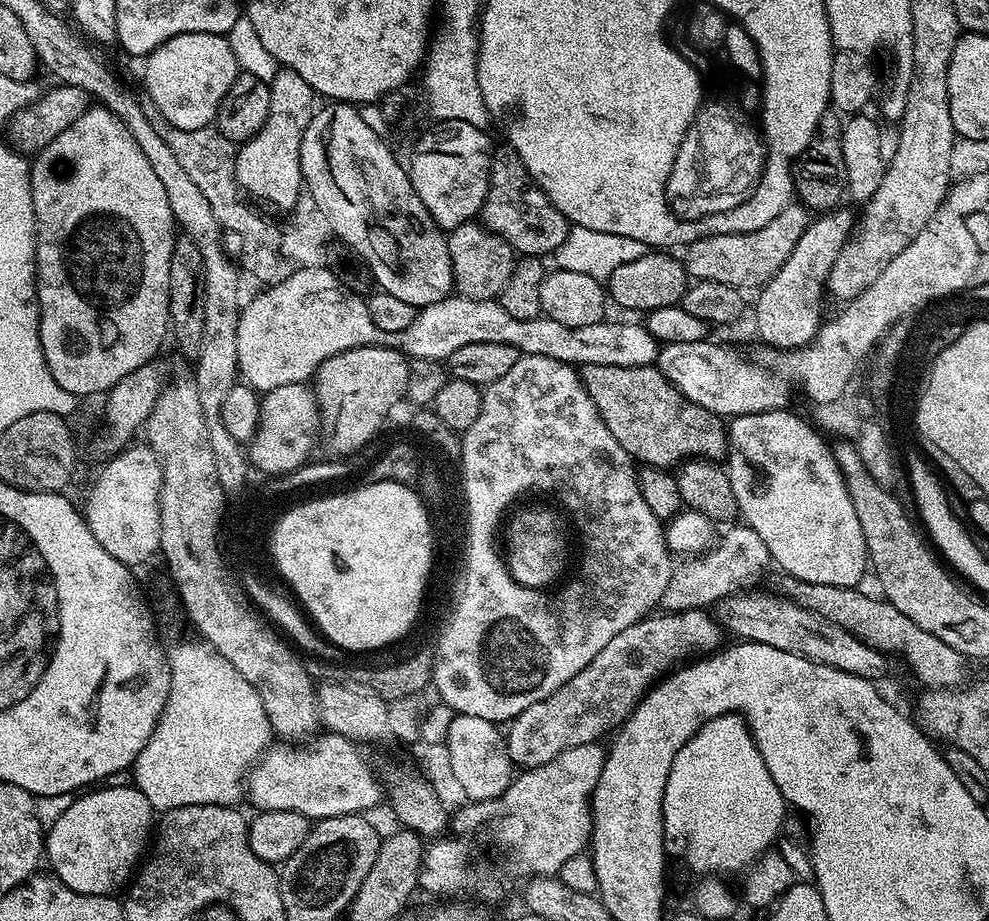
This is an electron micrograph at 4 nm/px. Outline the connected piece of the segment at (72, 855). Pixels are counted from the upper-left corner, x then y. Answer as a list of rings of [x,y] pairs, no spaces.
[[[100,786],[77,795],[70,810],[66,810],[66,814],[62,814],[62,818],[58,818],[58,822],[54,822],[46,834],[46,860],[47,863],[48,860],[52,863],[51,871],[62,883],[70,886],[70,890],[78,890],[91,896],[107,896],[115,893],[115,888],[122,887],[124,883],[125,887],[129,883],[134,869],[141,863],[149,847],[150,837],[154,832],[154,810],[150,802],[146,802],[146,794],[139,792],[135,786],[104,787],[108,786]]]

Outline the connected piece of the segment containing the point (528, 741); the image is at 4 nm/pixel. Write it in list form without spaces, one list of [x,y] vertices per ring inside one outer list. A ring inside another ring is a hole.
[[[692,608],[689,612],[656,615],[649,614],[634,626],[626,626],[622,634],[616,635],[603,650],[598,650],[598,655],[590,662],[590,666],[586,666],[586,670],[578,670],[578,674],[574,674],[570,682],[554,690],[554,694],[550,694],[542,702],[534,702],[534,706],[530,706],[507,725],[508,753],[513,765],[524,770],[537,768],[550,762],[550,758],[562,754],[562,750],[597,743],[603,732],[611,733],[628,719],[636,705],[644,699],[648,689],[673,667],[672,660],[683,661],[693,654],[711,654],[721,647],[721,625],[707,611]]]

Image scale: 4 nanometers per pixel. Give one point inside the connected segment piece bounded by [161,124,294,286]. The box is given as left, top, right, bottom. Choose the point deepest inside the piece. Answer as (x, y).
(209, 159)

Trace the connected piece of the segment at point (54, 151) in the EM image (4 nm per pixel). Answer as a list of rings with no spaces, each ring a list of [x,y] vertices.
[[[103,106],[88,108],[86,114],[82,114],[82,118],[78,118],[78,122],[74,122],[74,126],[70,126],[70,130],[62,130],[62,134],[58,134],[58,138],[54,138],[54,142],[50,142],[50,146],[46,146],[41,152],[35,153],[30,164],[30,175],[32,178],[32,205],[34,206],[34,218],[36,219],[36,297],[40,303],[40,341],[46,358],[46,366],[50,370],[50,374],[54,374],[54,382],[58,382],[58,386],[62,386],[62,390],[70,390],[70,394],[74,394],[77,398],[96,396],[99,392],[99,396],[107,394],[116,383],[125,378],[126,374],[131,374],[138,367],[155,361],[159,357],[158,354],[160,347],[164,344],[164,339],[166,341],[169,339],[168,287],[170,286],[170,258],[178,239],[178,223],[171,214],[169,199],[166,198],[166,189],[162,186],[161,180],[154,174],[153,167],[146,160],[141,147],[135,142],[134,135],[126,130],[126,126],[112,111]]]

